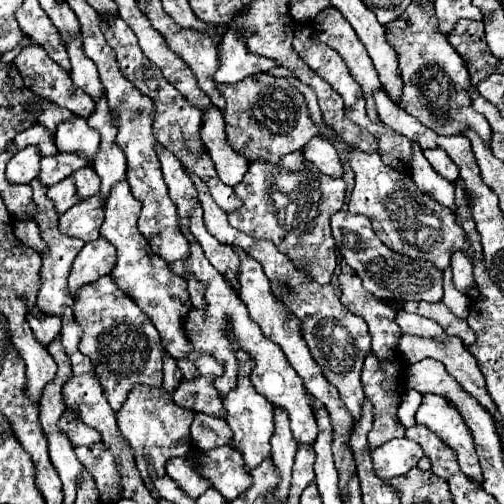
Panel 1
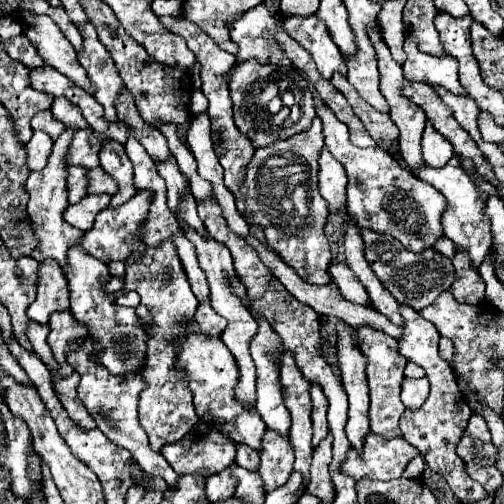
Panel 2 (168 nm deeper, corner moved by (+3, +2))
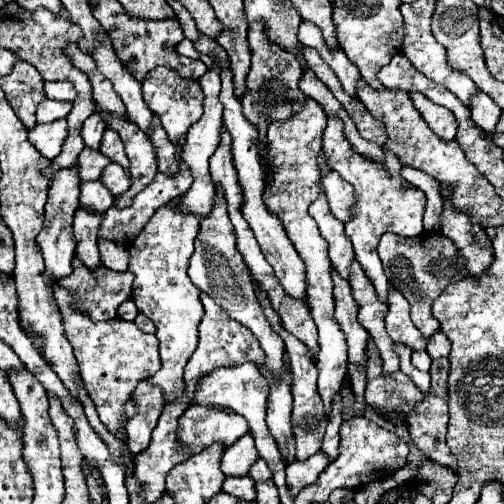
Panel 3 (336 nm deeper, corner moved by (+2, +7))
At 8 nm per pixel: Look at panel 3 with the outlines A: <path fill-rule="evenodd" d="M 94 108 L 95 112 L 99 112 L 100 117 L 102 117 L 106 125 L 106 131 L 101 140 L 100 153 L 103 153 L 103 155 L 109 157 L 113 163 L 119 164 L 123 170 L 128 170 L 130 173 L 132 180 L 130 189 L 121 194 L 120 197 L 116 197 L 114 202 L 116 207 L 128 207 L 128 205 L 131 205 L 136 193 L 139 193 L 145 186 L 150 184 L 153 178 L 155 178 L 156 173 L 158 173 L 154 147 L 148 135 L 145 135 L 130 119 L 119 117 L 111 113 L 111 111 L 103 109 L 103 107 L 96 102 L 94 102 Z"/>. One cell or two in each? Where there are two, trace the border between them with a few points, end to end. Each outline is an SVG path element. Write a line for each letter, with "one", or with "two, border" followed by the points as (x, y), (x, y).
A: two, border (106, 128), (112, 128), (122, 141), (128, 158), (129, 169)

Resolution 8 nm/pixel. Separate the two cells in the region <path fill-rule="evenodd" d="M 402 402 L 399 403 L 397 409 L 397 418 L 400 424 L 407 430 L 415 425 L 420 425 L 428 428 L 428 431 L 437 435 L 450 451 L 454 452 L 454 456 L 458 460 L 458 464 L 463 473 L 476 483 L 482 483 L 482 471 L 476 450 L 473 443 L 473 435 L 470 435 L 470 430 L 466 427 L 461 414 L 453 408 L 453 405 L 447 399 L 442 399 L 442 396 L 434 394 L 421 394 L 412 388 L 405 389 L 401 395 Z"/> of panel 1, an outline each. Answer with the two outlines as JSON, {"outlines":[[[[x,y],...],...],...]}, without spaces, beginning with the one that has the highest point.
{"outlines":[[[[412,388],[405,389],[405,392],[401,395],[402,402],[399,403],[399,408],[397,409],[397,418],[406,430],[416,425],[414,415],[423,402],[422,398],[423,394]]],[[[424,394],[423,402],[414,415],[416,425],[437,435],[458,460],[463,473],[476,483],[482,483],[482,471],[473,443],[473,435],[461,414],[442,396]]]]}

